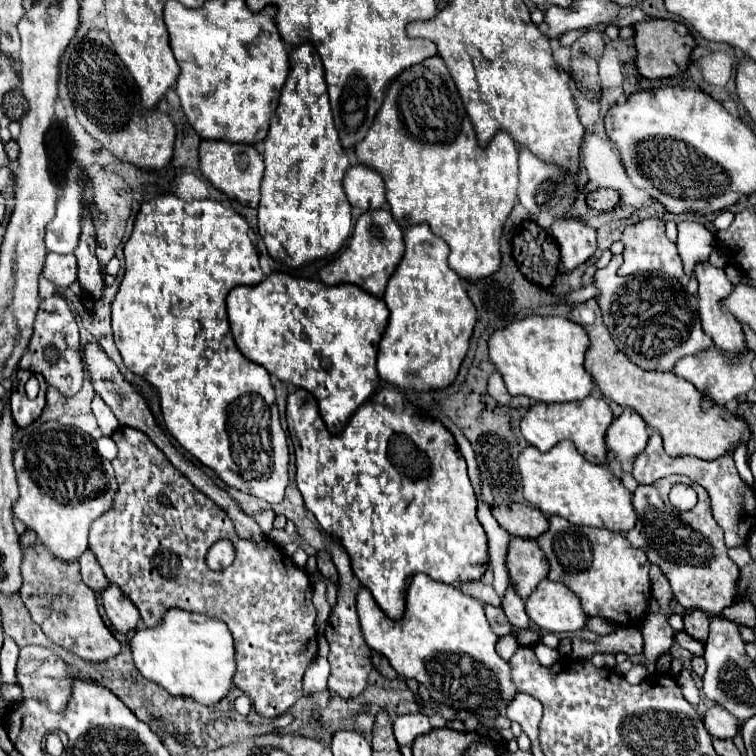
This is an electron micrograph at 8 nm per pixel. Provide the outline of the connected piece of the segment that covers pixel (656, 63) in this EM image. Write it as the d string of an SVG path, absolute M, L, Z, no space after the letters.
M644 20L640 24L636 24L636 66L640 70L640 74L644 78L672 78L678 76L680 72L684 72L690 64L692 58L692 50L696 48L694 36L688 32L688 28L684 24L678 24L674 20Z

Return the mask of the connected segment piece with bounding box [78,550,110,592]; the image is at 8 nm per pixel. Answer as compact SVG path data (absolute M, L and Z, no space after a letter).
M86 550L86 552L78 558L78 562L80 562L82 580L84 580L84 584L86 584L90 590L102 592L102 590L108 588L110 582L106 580L106 576L104 576L104 572L102 572L102 568L100 568L96 556L94 556L90 550Z

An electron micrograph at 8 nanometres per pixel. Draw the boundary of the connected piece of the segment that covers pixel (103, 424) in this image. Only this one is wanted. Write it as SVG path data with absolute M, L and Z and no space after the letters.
M96 394L92 400L92 412L98 420L98 426L102 428L104 436L112 436L112 432L118 428L118 420L114 420L112 410L106 406L106 402Z

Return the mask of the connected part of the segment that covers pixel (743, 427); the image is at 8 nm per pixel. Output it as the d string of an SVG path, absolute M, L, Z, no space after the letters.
M592 298L576 304L570 318L584 326L590 336L590 348L586 350L586 370L592 374L600 392L620 406L634 408L648 426L656 428L662 434L664 450L668 450L670 456L688 454L702 460L714 460L734 452L740 444L748 444L750 428L746 420L718 404L702 410L704 394L692 382L676 376L674 372L648 372L632 364L630 358L618 350L608 328L604 326L598 300Z

